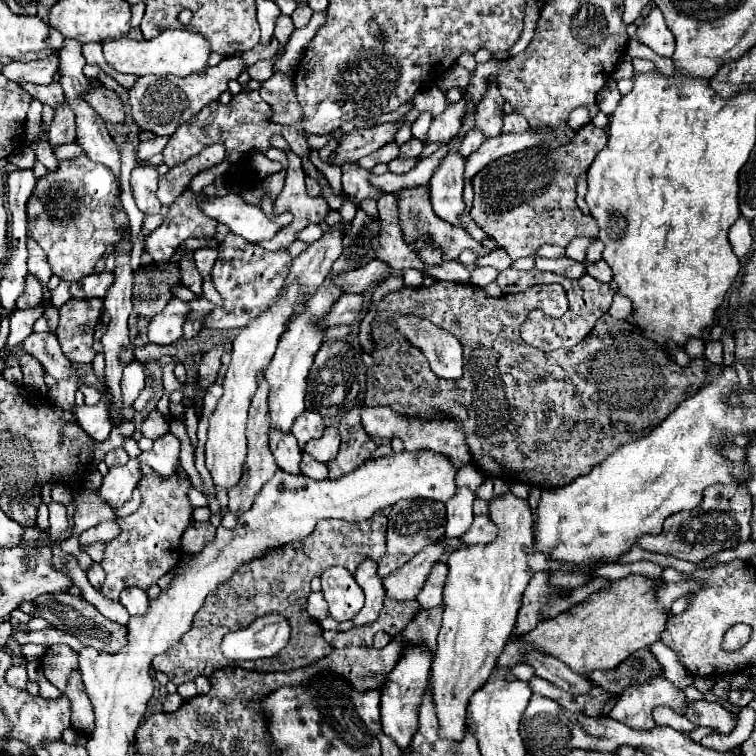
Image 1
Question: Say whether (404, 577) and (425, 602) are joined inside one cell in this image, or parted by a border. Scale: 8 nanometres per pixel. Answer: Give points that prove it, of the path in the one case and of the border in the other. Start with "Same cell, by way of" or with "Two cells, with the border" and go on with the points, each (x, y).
Two cells, with the border (416, 600), (426, 579), (428, 579), (428, 575), (431, 573), (434, 563), (446, 561)

